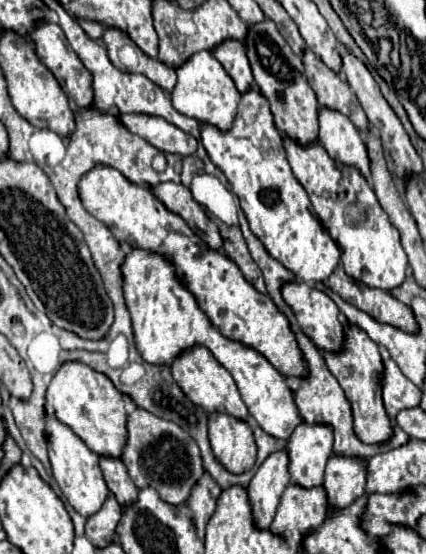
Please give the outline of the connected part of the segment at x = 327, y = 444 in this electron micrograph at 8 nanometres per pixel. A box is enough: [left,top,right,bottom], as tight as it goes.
[288,422,332,488]

